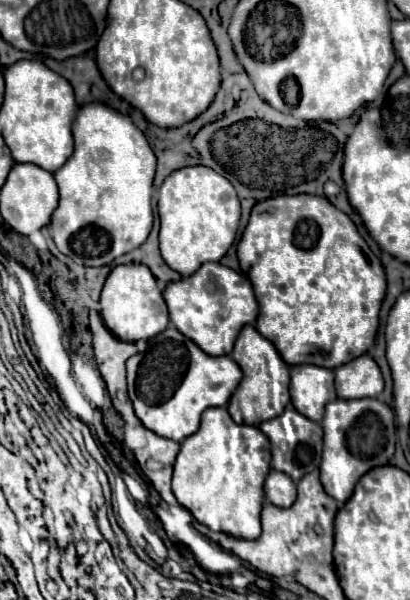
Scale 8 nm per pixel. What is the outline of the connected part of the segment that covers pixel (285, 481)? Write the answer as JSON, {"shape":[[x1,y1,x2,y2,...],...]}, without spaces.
{"shape":[[271,469,265,479,265,499,277,507,291,507,297,497,297,489,289,475]]}

